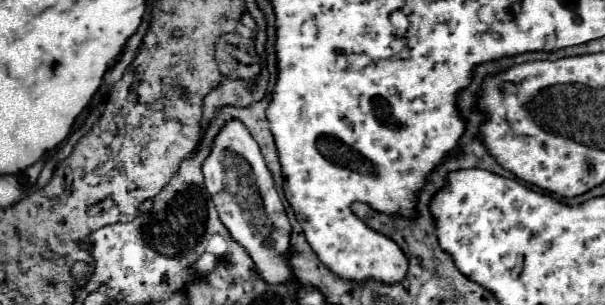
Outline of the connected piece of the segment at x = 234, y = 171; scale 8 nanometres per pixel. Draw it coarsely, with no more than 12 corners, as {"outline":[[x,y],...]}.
{"outline":[[242,121],[202,175],[222,223],[268,283],[292,279],[292,227]]}

